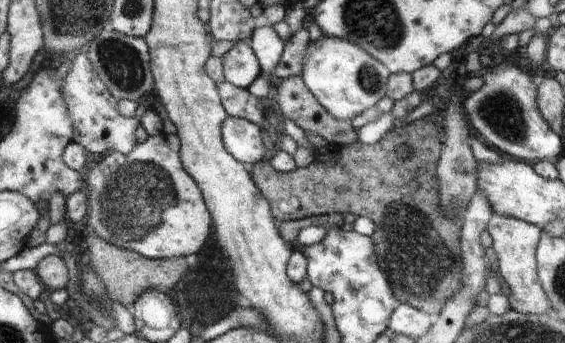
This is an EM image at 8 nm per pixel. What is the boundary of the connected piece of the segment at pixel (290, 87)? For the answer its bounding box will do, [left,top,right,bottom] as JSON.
[271,76,359,147]

